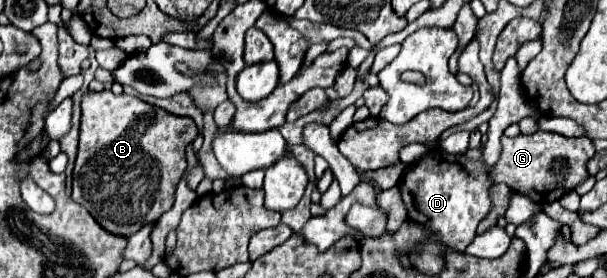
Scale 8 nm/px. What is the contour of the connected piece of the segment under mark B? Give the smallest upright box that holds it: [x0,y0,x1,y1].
[72,91,198,237]

